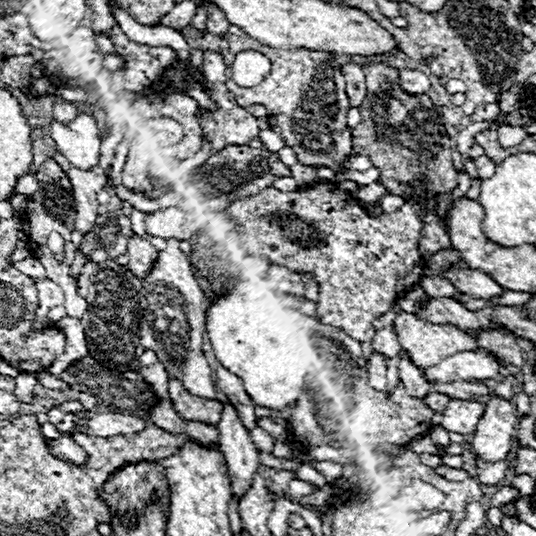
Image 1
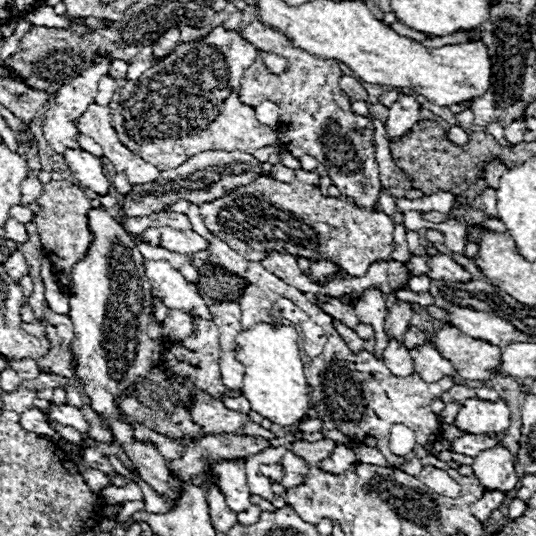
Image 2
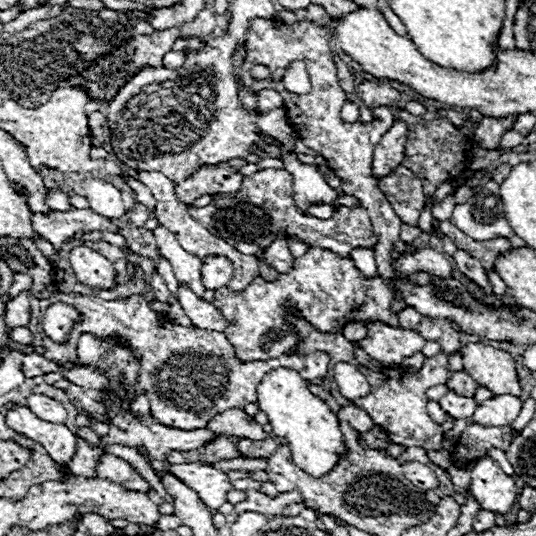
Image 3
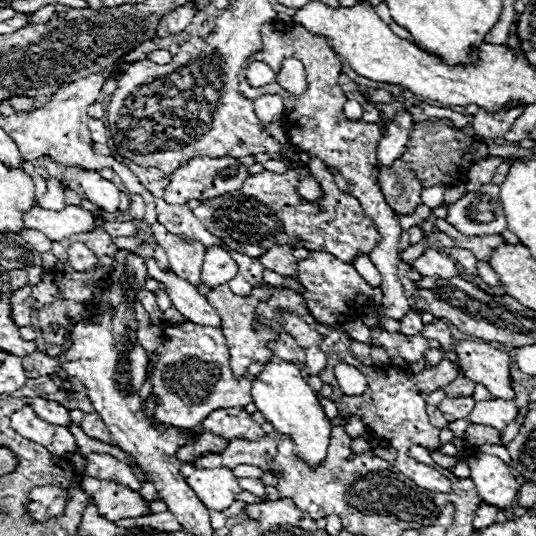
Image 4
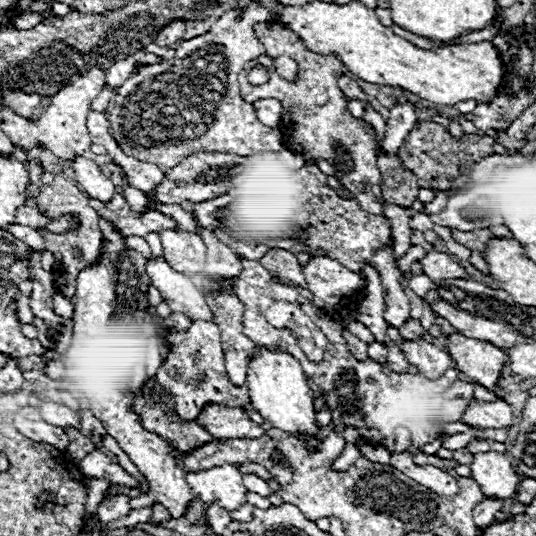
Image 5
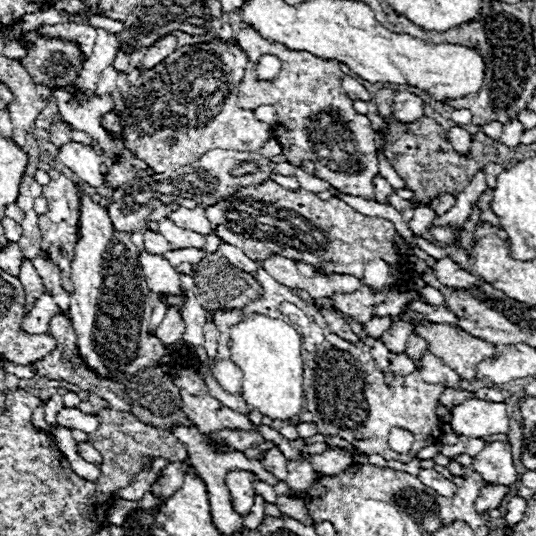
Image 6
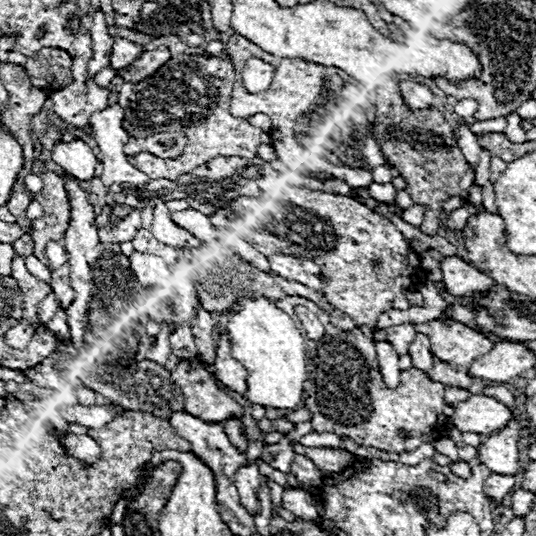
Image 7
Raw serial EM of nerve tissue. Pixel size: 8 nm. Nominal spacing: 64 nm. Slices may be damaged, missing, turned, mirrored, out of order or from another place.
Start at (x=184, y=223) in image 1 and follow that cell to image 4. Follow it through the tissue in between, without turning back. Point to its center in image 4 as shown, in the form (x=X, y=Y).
(x=186, y=258)

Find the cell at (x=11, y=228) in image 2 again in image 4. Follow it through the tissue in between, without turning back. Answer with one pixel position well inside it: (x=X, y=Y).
(x=35, y=238)

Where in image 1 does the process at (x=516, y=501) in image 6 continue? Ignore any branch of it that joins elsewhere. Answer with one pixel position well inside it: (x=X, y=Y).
(x=527, y=486)

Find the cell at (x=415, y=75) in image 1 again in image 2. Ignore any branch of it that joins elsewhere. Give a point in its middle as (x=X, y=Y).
(x=402, y=115)

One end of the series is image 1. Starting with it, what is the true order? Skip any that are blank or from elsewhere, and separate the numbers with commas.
1, 7, 6, 2, 5, 4, 3

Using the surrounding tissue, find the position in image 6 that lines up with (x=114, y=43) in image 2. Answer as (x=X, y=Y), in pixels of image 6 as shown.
(x=114, y=43)

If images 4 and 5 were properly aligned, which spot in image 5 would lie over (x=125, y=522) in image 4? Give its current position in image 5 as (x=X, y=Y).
(x=125, y=522)

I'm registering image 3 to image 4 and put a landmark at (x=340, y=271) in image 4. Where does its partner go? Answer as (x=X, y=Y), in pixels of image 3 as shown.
(x=340, y=271)

